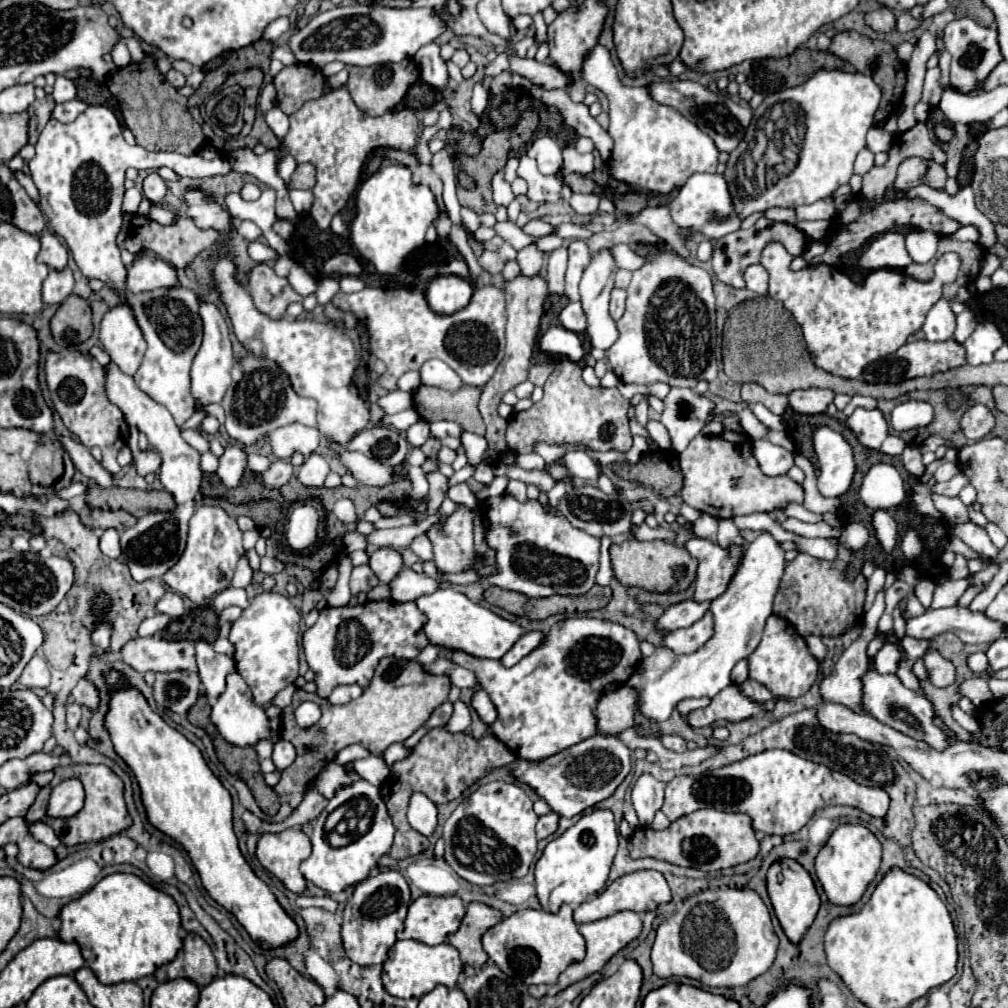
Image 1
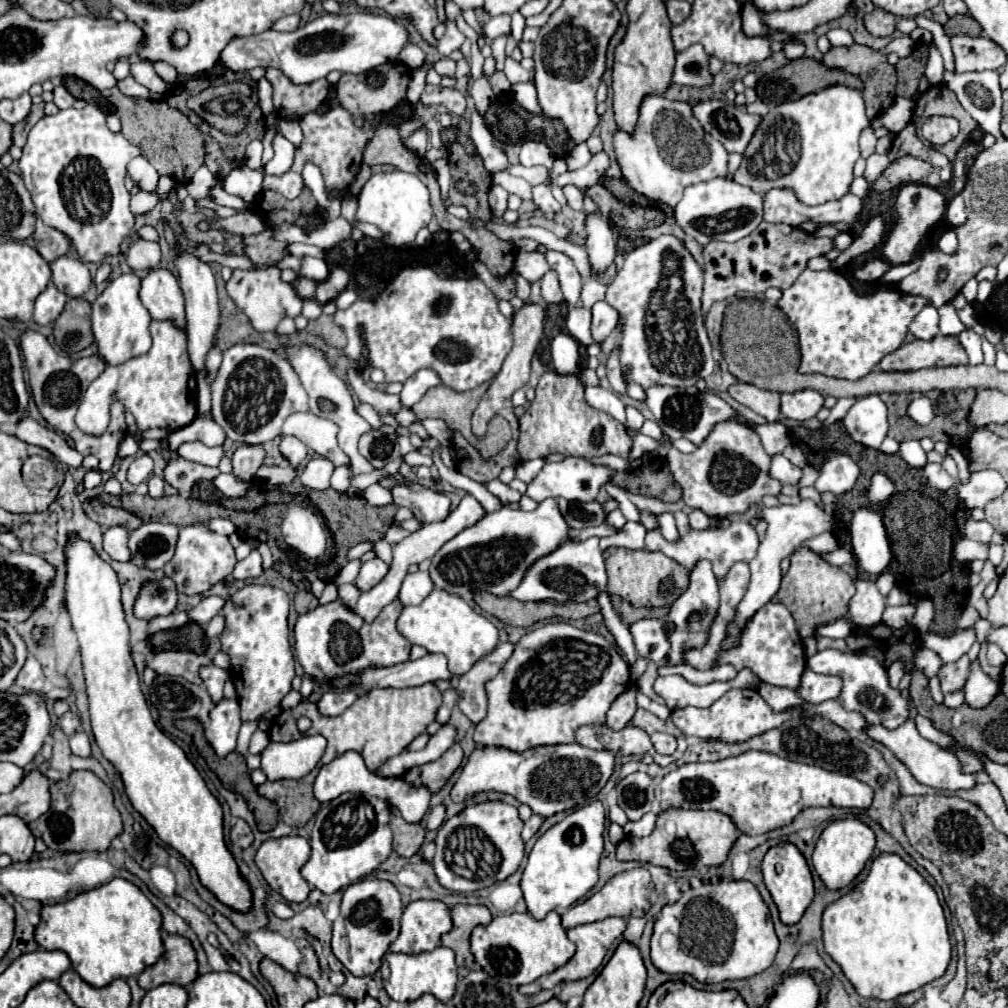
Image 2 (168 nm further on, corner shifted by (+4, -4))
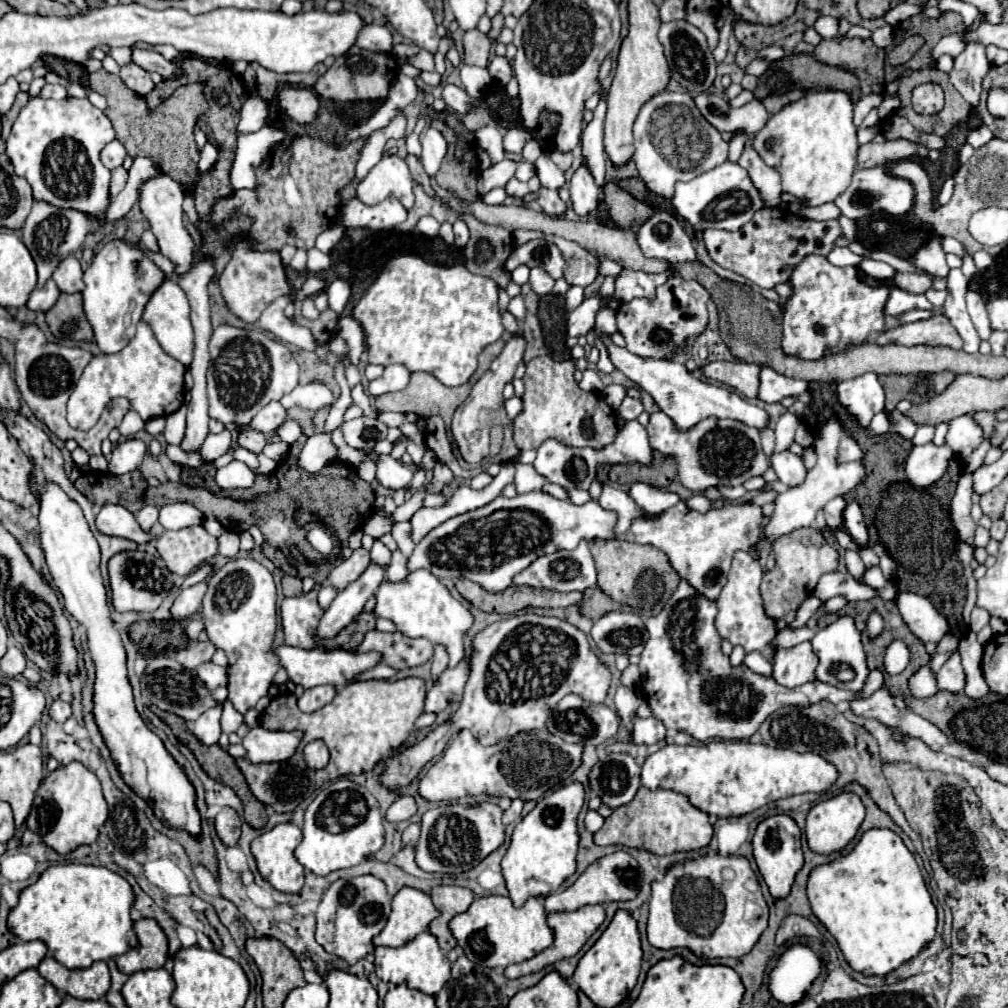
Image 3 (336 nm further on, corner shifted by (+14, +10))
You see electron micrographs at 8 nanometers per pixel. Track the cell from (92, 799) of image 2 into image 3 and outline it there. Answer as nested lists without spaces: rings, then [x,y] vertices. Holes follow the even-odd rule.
[[[71,762],[57,768],[43,780],[25,824],[31,832],[39,834],[49,848],[59,854],[67,854],[83,844],[95,842],[99,828],[105,824],[107,816],[107,802],[101,794],[101,784],[97,776],[89,772],[81,762]]]

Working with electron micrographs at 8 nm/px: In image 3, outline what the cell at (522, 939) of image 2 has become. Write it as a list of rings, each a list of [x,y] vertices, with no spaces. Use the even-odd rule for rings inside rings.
[[[507,896],[475,898],[465,912],[449,922],[449,928],[465,956],[487,968],[507,968],[533,958],[553,944],[553,930],[547,926],[547,914],[539,898],[529,898],[521,908],[515,908]]]

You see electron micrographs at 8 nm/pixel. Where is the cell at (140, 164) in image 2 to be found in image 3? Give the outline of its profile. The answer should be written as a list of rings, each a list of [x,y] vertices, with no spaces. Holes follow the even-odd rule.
[[[119,140],[109,142],[109,144],[101,150],[101,162],[103,162],[109,170],[121,166],[123,160],[125,160],[125,156],[127,156],[127,150],[125,150],[125,146],[123,146]]]

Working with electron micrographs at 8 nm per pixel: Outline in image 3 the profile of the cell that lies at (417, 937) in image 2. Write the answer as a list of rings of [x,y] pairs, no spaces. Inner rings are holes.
[[[401,888],[393,896],[387,926],[373,938],[375,946],[403,946],[417,934],[425,932],[429,922],[437,918],[439,910],[433,906],[429,894],[415,888]]]

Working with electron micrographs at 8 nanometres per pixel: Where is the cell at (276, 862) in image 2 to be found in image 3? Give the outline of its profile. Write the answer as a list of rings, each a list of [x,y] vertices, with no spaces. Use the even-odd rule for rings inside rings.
[[[287,822],[287,824],[279,824],[275,826],[273,830],[257,836],[253,842],[251,842],[251,852],[257,860],[257,868],[263,876],[263,880],[267,880],[275,890],[279,892],[285,892],[285,894],[297,894],[301,888],[303,888],[303,866],[301,862],[295,858],[295,848],[299,846],[303,834],[301,834],[301,828],[297,828],[295,824]]]

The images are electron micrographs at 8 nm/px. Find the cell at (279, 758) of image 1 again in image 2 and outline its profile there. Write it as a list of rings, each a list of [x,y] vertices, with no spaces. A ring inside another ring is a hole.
[[[319,734],[303,736],[293,742],[269,742],[261,752],[261,770],[267,780],[303,778],[309,774],[325,752],[327,740]]]

